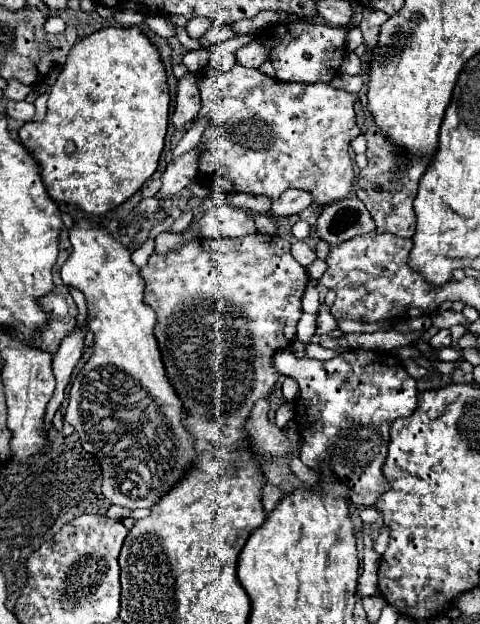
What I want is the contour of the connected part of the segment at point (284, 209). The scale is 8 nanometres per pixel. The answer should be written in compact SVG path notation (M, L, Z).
M287 189L287 193L283 193L279 199L273 201L271 215L275 215L275 217L289 217L289 215L301 213L311 203L313 203L311 193L301 191L301 189Z

